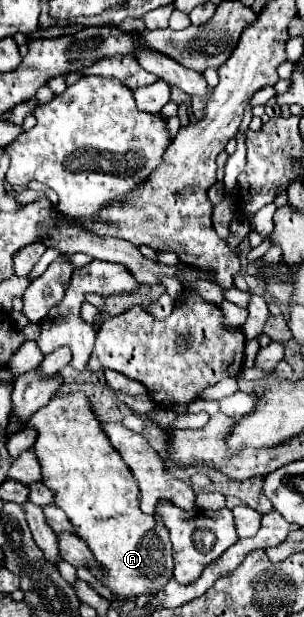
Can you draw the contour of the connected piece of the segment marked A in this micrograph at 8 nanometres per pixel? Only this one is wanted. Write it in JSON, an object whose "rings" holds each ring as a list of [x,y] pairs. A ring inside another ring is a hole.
{"rings":[[[68,395],[68,397],[52,397],[52,401],[38,409],[26,425],[38,429],[38,439],[34,443],[34,451],[42,465],[44,485],[54,493],[56,505],[66,511],[68,521],[74,527],[74,533],[82,537],[96,561],[96,567],[88,567],[90,573],[114,593],[116,599],[136,599],[144,593],[150,593],[150,599],[156,597],[160,589],[172,579],[174,559],[170,545],[170,531],[160,525],[152,515],[140,511],[140,491],[138,485],[122,461],[118,451],[110,445],[108,437],[102,433],[100,423],[96,421],[90,403],[84,395]]]}

